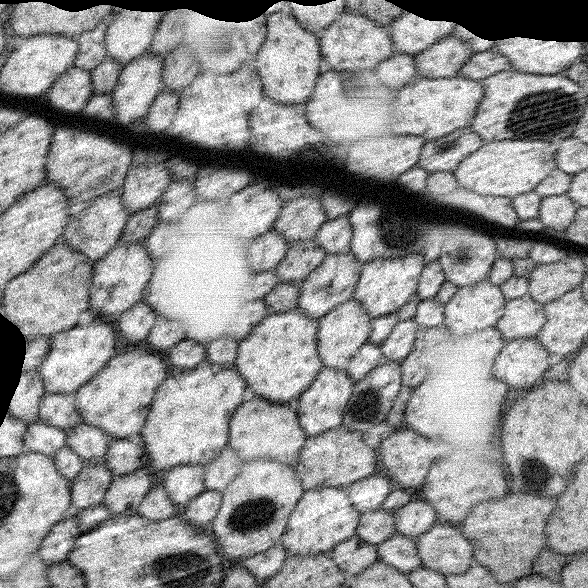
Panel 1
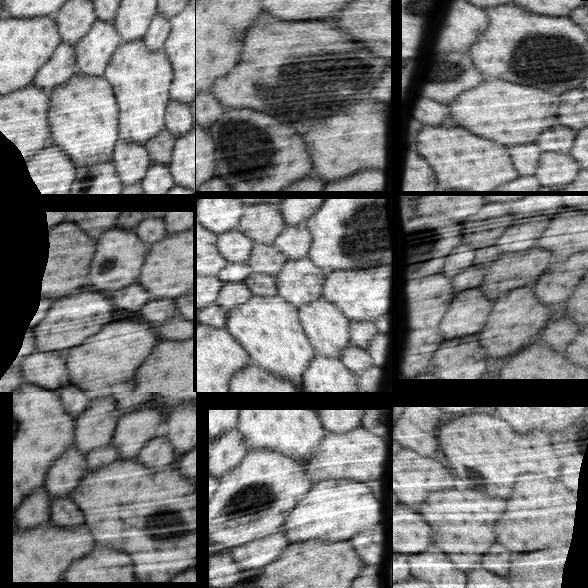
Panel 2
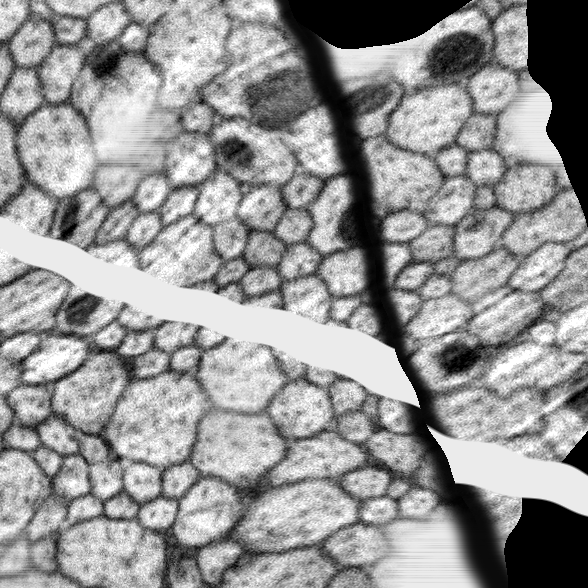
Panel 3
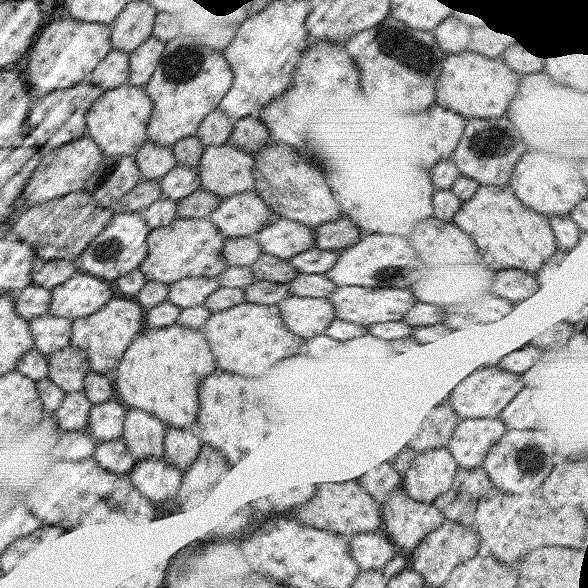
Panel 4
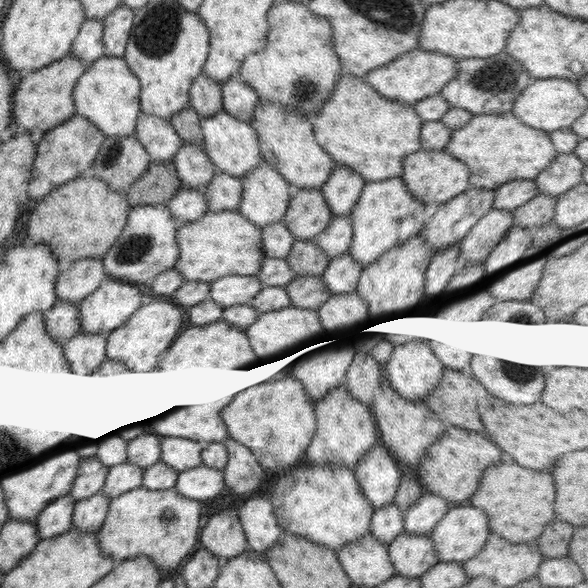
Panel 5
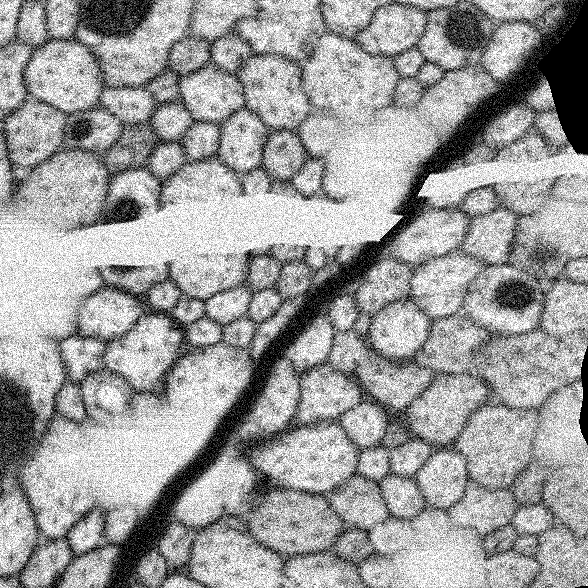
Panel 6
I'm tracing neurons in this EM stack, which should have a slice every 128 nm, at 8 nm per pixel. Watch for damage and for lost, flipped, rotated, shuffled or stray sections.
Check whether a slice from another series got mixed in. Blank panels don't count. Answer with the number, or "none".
none

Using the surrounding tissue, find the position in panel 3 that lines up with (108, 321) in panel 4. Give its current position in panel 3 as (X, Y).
(101, 373)

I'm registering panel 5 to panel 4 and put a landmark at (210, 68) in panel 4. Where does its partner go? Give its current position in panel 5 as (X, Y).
(175, 37)

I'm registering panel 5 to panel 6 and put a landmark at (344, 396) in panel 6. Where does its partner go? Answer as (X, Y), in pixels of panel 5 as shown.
(366, 427)

